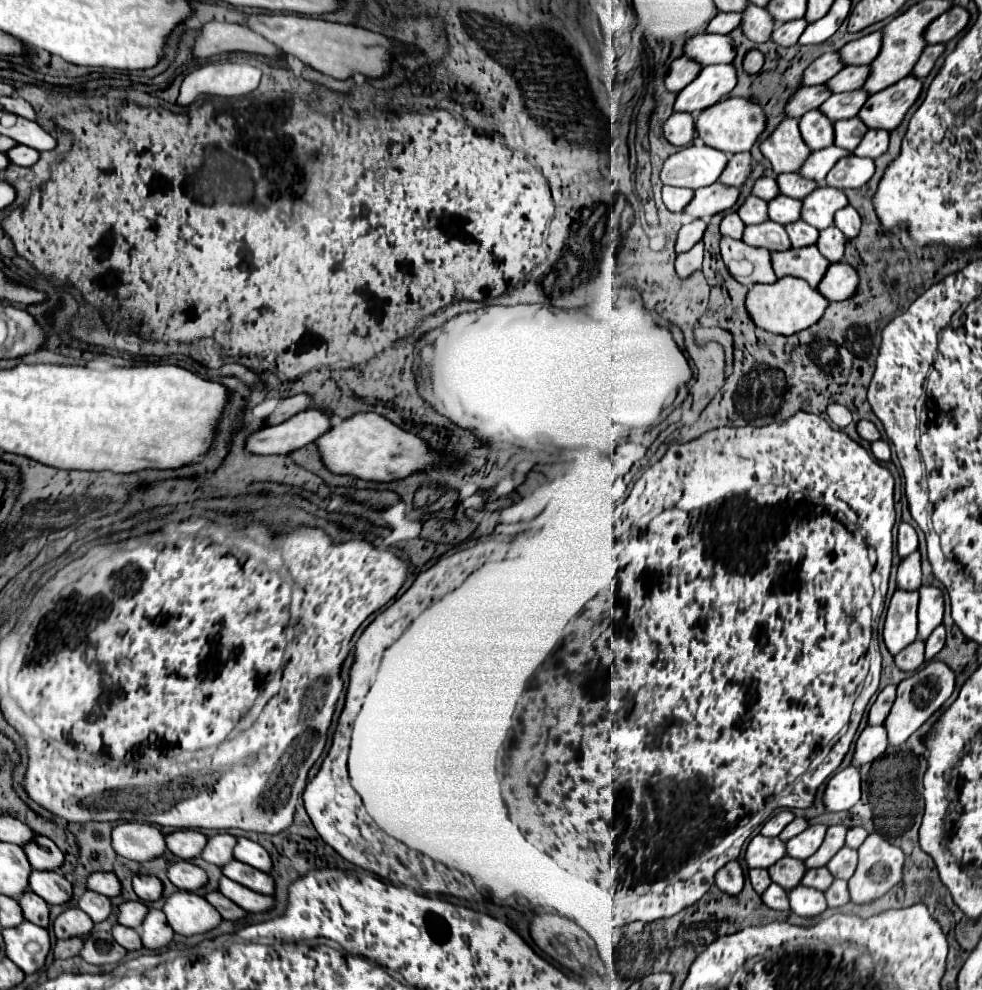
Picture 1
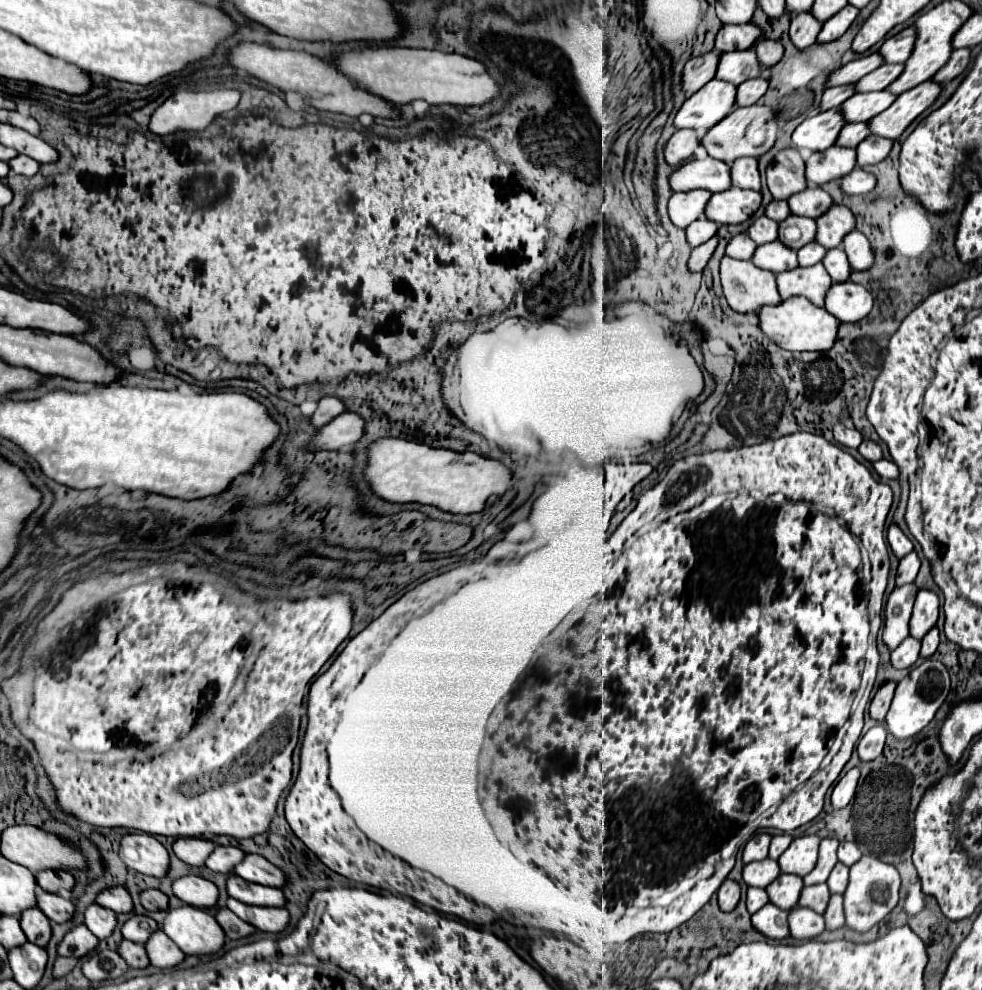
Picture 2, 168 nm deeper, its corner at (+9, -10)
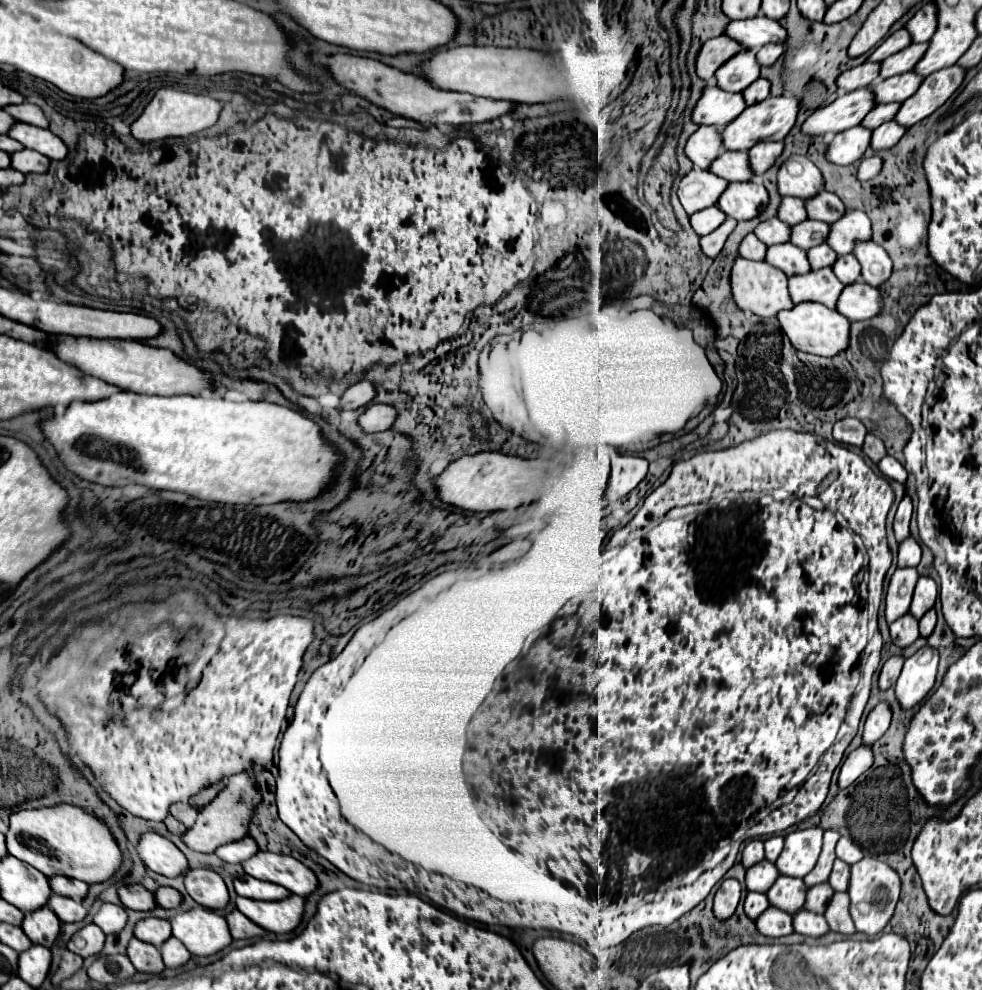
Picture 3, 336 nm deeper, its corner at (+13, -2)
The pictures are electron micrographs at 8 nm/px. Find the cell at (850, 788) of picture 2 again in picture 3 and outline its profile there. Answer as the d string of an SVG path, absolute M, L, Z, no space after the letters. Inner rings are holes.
M860 746L858 750L850 752L848 758L844 760L842 768L840 768L840 778L838 778L838 788L844 790L848 788L862 772L866 772L872 766L874 758L872 758L872 750L868 746Z

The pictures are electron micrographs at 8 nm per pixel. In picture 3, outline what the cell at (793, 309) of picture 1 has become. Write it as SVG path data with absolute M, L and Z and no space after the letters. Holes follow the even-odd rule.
M800 302L790 310L780 310L776 314L776 318L780 322L780 328L786 332L786 336L790 338L790 342L796 350L830 358L834 354L840 354L840 350L844 350L844 346L848 346L850 320L844 318L842 314L838 314L836 310L826 308L820 302Z

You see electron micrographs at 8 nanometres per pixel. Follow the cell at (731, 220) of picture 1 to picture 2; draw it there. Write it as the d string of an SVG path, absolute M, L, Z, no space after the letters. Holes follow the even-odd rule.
M746 234L734 236L726 248L726 254L736 260L750 260L754 252L756 252L756 242L752 242L752 238L748 238Z

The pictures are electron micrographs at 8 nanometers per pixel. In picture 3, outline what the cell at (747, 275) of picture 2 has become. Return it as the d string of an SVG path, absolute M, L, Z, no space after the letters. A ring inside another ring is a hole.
M736 258L732 272L730 272L730 288L732 288L732 298L740 310L748 310L758 316L774 316L778 310L792 308L792 300L788 294L786 286L786 274L766 262L756 262L756 260L746 260L746 258Z

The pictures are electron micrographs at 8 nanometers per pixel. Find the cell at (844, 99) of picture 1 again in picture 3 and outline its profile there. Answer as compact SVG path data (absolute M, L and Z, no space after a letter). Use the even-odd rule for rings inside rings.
M906 72L906 74L900 74L900 76L886 78L880 84L870 84L868 90L874 96L874 104L904 102L904 98L910 98L918 90L920 82L922 82L922 78L918 74Z

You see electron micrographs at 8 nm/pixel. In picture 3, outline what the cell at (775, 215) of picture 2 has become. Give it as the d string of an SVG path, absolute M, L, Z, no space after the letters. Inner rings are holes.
M782 196L780 206L778 206L778 218L782 222L786 222L788 226L794 226L796 222L802 222L806 218L804 200L792 198L792 196Z

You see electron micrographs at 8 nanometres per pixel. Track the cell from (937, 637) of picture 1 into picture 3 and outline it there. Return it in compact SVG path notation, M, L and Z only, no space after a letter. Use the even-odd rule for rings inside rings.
M932 608L932 610L928 610L928 612L922 616L922 620L920 620L920 636L922 636L922 638L928 638L928 636L932 634L934 626L936 626L936 610Z

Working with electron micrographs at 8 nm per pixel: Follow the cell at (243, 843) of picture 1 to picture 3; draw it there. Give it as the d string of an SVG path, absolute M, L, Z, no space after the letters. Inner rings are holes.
M258 852L252 858L244 860L242 868L246 874L258 880L280 884L298 896L306 896L316 888L316 876L312 874L312 870L284 854Z

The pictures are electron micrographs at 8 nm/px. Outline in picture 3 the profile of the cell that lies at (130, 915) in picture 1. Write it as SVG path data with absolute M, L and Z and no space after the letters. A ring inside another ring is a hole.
M144 918L138 920L134 926L134 936L140 938L142 942L160 946L166 938L170 938L170 922L162 918Z

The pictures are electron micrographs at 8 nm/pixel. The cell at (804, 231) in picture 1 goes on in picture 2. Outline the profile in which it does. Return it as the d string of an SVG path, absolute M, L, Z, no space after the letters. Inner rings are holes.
M810 242L808 246L802 246L798 250L798 260L800 260L800 266L814 266L818 262L822 262L826 254L826 248L820 246L818 242Z

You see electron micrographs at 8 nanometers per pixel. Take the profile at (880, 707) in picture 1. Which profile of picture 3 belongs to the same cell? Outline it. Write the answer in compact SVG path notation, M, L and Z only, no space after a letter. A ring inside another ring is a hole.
M892 656L888 658L888 662L882 666L880 670L880 678L878 678L878 688L884 692L888 690L900 676L900 670L902 670L902 664L904 664L904 658L902 656Z

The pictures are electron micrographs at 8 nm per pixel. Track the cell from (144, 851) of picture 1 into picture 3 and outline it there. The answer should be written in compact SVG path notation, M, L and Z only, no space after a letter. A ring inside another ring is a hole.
M144 832L138 838L136 852L146 868L162 876L178 876L188 870L184 854L164 836L156 832Z

